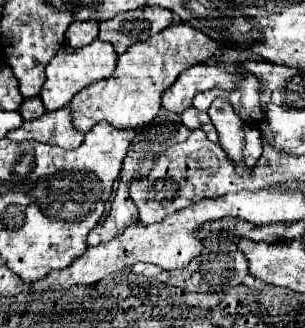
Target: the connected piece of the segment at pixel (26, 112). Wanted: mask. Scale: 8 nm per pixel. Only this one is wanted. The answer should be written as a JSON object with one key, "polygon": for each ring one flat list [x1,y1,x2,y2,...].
{"polygon":[[37,95,37,97,31,97,31,99,23,99,23,103,19,105,17,111,21,113,21,117,23,117,25,121,33,121,33,119,41,117,43,113,47,113,45,107,43,107,43,101,39,99,39,95]]}

